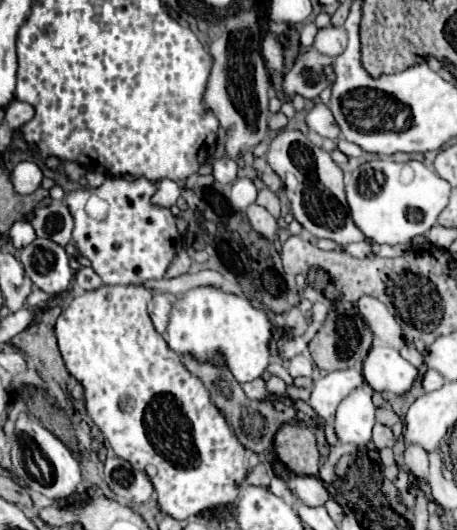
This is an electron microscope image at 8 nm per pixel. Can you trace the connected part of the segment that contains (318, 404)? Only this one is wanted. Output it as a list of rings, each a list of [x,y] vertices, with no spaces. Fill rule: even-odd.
[[[344,369],[344,371],[332,371],[328,375],[324,375],[322,379],[318,379],[312,387],[310,393],[310,407],[316,411],[316,415],[332,425],[334,423],[334,415],[338,405],[342,403],[342,399],[346,399],[350,395],[352,389],[356,389],[362,383],[362,375],[354,369]]]

